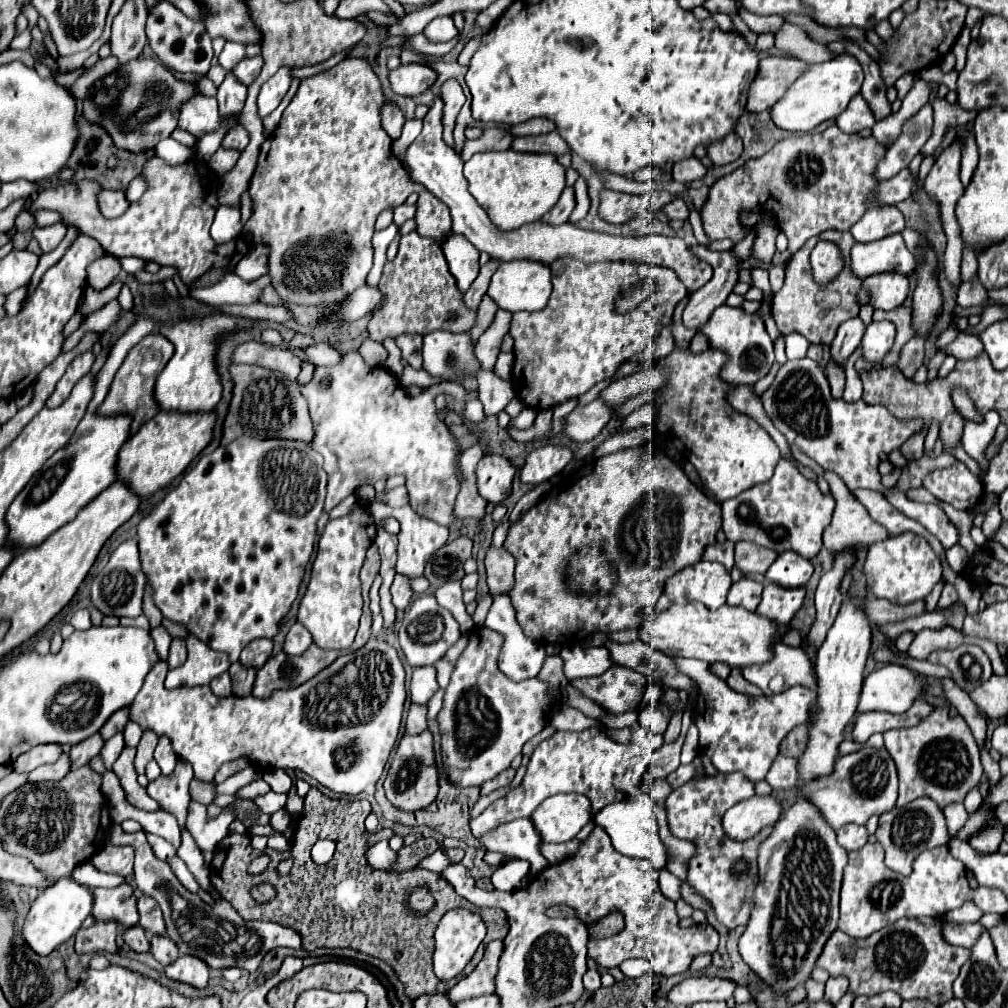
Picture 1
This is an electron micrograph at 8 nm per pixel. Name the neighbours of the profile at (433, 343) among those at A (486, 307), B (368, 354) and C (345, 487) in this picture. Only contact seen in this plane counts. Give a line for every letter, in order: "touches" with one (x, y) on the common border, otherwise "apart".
A: touches (471, 339)
B: apart
C: touches (448, 382)

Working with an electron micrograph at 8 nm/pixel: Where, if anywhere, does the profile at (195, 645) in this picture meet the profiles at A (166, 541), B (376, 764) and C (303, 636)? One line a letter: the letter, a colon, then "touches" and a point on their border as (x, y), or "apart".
A: touches (211, 647)
B: touches (180, 686)
C: apart

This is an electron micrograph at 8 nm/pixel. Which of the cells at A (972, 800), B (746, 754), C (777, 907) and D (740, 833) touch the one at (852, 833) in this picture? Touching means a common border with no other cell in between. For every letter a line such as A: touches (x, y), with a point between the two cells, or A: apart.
A: apart
B: apart
C: touches (839, 843)
D: apart

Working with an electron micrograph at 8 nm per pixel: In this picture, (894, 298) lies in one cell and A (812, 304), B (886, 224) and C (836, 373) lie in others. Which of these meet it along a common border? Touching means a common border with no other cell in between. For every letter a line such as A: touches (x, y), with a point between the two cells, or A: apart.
A: touches (858, 292)
B: apart
C: apart

